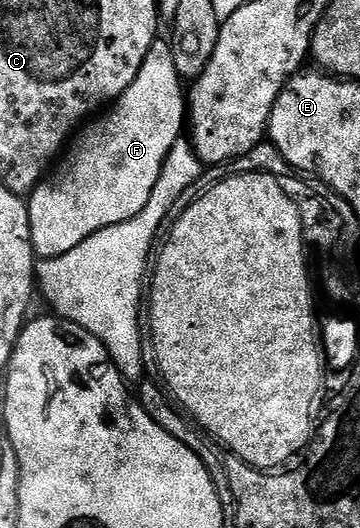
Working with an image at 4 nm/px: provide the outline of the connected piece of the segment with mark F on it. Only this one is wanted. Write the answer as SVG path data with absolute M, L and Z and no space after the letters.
M157 40L153 44L153 48L149 48L149 56L145 56L145 64L141 66L141 72L137 72L137 80L133 80L133 84L129 84L129 88L125 88L125 92L120 98L115 99L110 109L108 109L102 116L99 116L104 116L104 118L96 117L94 120L88 121L86 125L84 125L82 129L74 135L69 149L62 155L61 161L58 165L56 165L54 169L44 177L43 181L31 191L29 201L27 202L27 211L29 212L29 224L31 225L33 248L40 259L56 258L65 252L73 252L73 248L77 248L77 244L81 244L89 236L93 236L97 232L101 232L113 224L125 224L125 220L133 220L133 216L137 216L137 212L141 212L141 208L145 208L145 204L149 204L149 196L153 196L153 188L161 176L161 168L165 164L165 156L169 156L173 144L180 141L182 134L179 133L181 133L182 130L184 133L185 119L189 114L189 106L185 101L185 82L184 79L179 77L177 64L173 64L173 56L175 53L171 51L171 42L167 40L165 40L165 42L163 41L164 40Z

